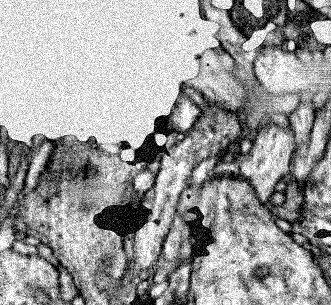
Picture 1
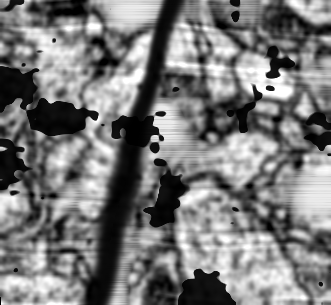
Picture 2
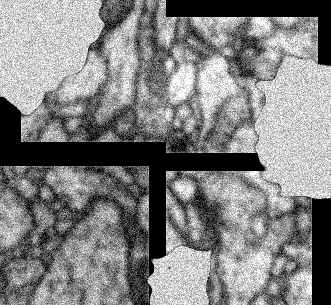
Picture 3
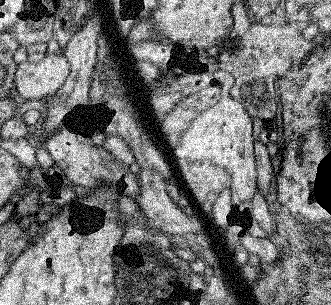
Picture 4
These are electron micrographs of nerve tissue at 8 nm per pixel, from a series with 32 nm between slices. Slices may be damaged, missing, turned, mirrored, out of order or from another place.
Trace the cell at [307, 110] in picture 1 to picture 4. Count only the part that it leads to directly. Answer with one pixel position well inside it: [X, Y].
[12, 129]

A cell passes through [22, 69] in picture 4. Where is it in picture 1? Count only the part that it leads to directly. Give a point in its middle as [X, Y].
[280, 73]

